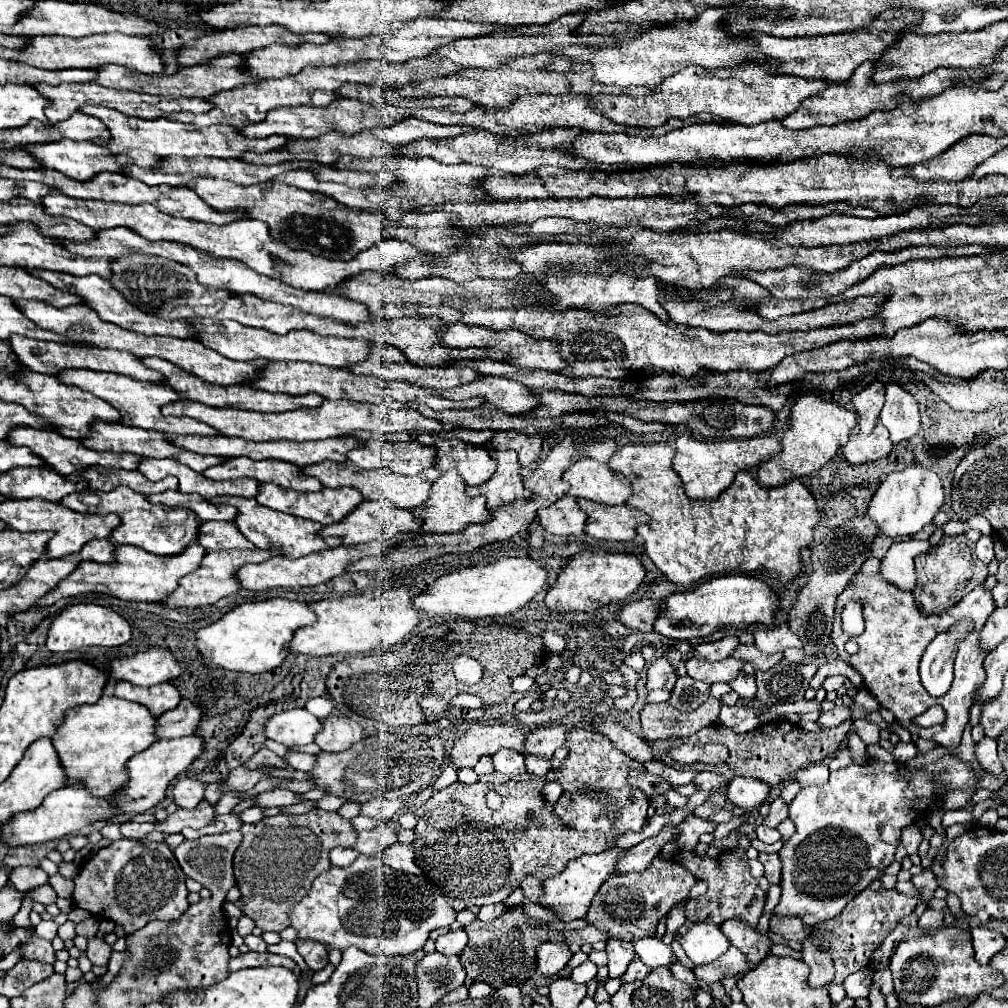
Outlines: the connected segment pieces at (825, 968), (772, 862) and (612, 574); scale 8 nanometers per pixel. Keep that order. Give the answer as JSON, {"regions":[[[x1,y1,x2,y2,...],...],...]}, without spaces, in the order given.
{"regions":[[[806,938,802,954,804,954,802,960,810,966,808,984,810,986,828,986,832,982,832,978,834,978,834,964,832,964,830,952,814,946,812,940]],[[760,854,758,860,764,864,764,876,770,884,778,884,782,880,782,860,778,854]],[[580,552,568,560,568,564,558,574,556,584,546,594,546,604,550,610,556,612,568,612,568,610,580,610,580,612,592,612,608,602,618,602,632,592,638,590,646,576,646,570,642,562,634,554,624,552]]]}

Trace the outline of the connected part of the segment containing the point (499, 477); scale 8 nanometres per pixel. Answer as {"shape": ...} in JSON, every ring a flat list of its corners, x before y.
{"shape":[[498,450,496,460,498,460,498,468,488,482,484,482,482,486,466,488,466,494,470,498,486,496,486,506,490,510,504,506,508,502,514,502,518,498,524,498,524,494,526,494,526,490,522,486,518,456,510,450]]}

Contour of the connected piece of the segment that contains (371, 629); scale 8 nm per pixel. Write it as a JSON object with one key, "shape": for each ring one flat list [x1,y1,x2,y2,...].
{"shape":[[410,588,392,590,392,604,386,604,386,590,366,592,358,596,342,596,342,598,328,598,310,604,318,614,318,622,314,626,298,628,294,640,290,642,290,652,296,654,310,654,310,656,328,656,328,654,358,654,358,652,372,652,372,650,394,650,414,626,422,622,426,612,416,610,414,600,410,596]]}

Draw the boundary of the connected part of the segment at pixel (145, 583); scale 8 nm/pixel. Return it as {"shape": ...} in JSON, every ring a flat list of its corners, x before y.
{"shape":[[194,542,186,546,180,554,174,556,158,556,150,554,138,546,116,546,116,562,114,564,96,564,96,562,82,562,78,570,74,570,68,578,64,578,56,590,46,594,40,606,50,606,60,598,86,594,86,592,102,592,110,594,122,600,134,600,134,602,162,602,166,600,176,588,182,576,198,570,206,550]]}

